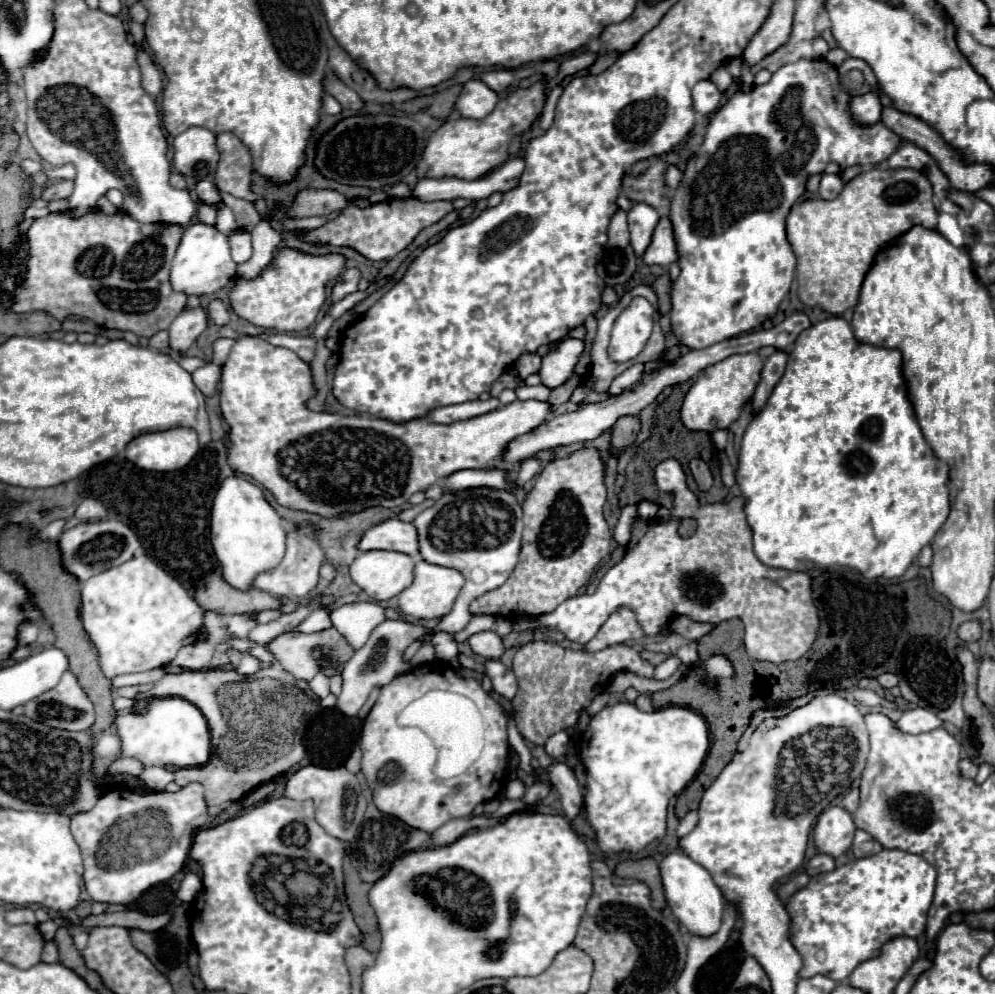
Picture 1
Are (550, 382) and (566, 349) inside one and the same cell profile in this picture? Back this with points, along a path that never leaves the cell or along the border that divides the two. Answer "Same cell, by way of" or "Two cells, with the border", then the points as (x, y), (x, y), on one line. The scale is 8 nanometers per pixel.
Same cell, by way of (557, 379)

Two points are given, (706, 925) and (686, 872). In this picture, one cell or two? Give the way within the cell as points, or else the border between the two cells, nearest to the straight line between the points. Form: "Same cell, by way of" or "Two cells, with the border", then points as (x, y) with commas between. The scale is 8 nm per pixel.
Same cell, by way of (689, 900)

